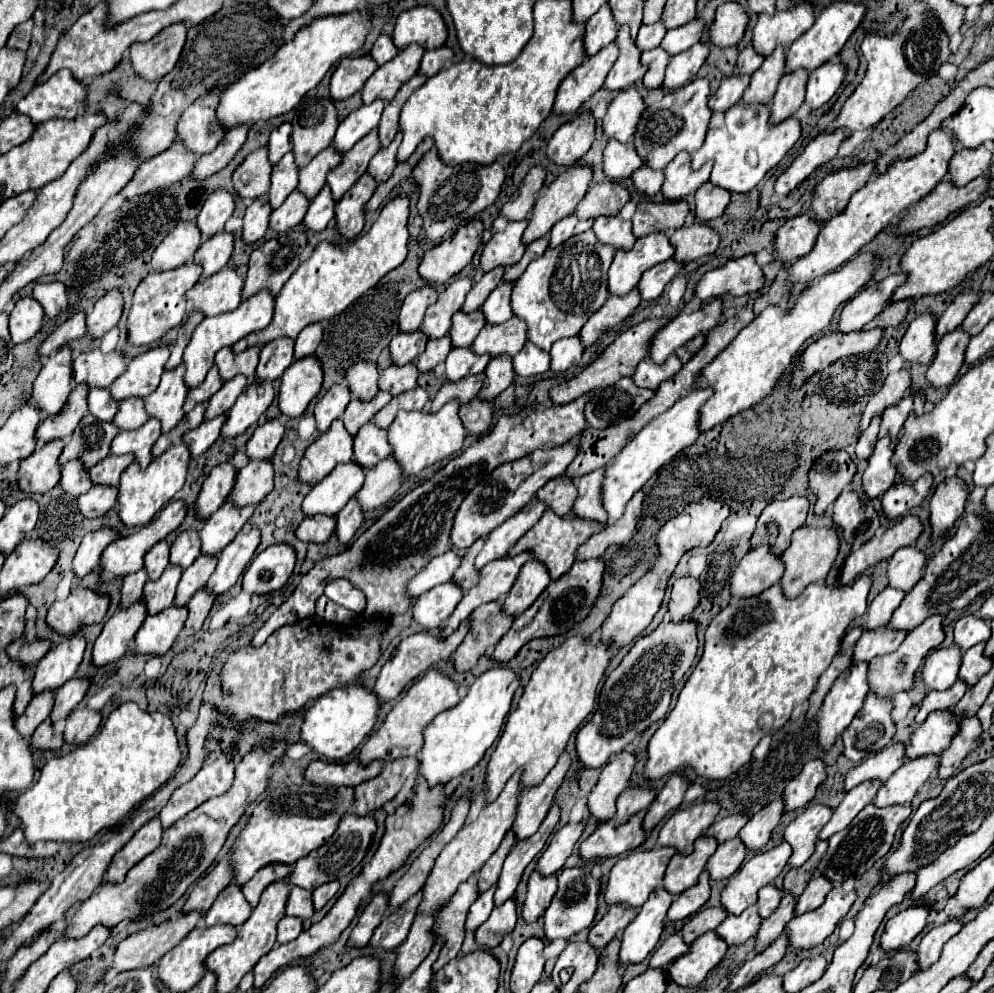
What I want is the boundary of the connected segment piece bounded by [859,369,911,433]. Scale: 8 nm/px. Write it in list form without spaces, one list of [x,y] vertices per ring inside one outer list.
[[[901,369],[897,373],[889,373],[881,391],[877,395],[873,395],[873,399],[867,403],[865,411],[863,411],[863,419],[861,419],[861,427],[859,427],[859,433],[863,433],[871,419],[875,415],[883,415],[883,411],[895,403],[899,403],[903,397],[905,397],[905,391],[909,389],[911,385],[911,375],[907,369]]]

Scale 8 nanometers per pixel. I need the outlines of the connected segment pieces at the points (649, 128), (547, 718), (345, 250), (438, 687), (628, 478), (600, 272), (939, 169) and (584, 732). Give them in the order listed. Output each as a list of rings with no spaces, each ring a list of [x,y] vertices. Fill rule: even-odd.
[[[695,79],[675,91],[665,93],[661,101],[647,107],[639,119],[635,135],[633,135],[633,145],[639,151],[643,165],[647,165],[655,171],[663,171],[665,165],[677,153],[681,153],[681,151],[695,153],[703,145],[709,117],[711,117],[707,101],[709,101],[709,81]]]
[[[569,637],[561,647],[547,653],[533,671],[531,681],[525,687],[517,709],[509,715],[499,745],[491,755],[485,775],[485,803],[499,797],[499,791],[515,771],[521,771],[521,791],[539,785],[547,777],[559,755],[565,751],[571,733],[593,711],[597,685],[609,665],[609,659],[611,653],[607,647],[583,641],[581,637]]]
[[[399,197],[389,201],[377,221],[371,225],[371,229],[357,237],[355,241],[347,241],[341,245],[331,243],[319,243],[311,255],[309,261],[301,263],[295,275],[283,285],[281,293],[275,299],[275,313],[273,321],[257,333],[251,333],[243,337],[239,343],[235,343],[233,353],[241,353],[255,345],[267,345],[271,339],[289,337],[297,339],[297,335],[311,323],[329,321],[335,315],[343,313],[359,295],[375,287],[387,271],[399,267],[407,257],[407,217],[409,217],[409,199]]]
[[[429,669],[415,685],[407,689],[405,697],[391,709],[383,725],[369,735],[369,741],[363,745],[359,753],[359,761],[361,763],[371,763],[375,759],[395,761],[399,757],[419,753],[419,747],[423,747],[423,727],[427,727],[427,723],[431,723],[431,719],[435,719],[441,711],[459,703],[457,689],[459,689],[457,681],[453,681],[449,675],[441,673],[439,669]]]
[[[695,387],[691,393],[683,395],[669,411],[653,419],[647,427],[643,427],[641,433],[635,435],[633,441],[629,441],[619,451],[619,455],[613,457],[603,483],[603,505],[609,513],[609,519],[623,517],[623,507],[627,505],[627,501],[655,475],[655,471],[659,471],[663,463],[669,463],[679,451],[683,451],[683,447],[691,447],[691,443],[699,439],[699,435],[703,433],[699,431],[699,407],[703,407],[703,403],[707,403],[709,397],[711,387]]]
[[[593,231],[567,239],[563,245],[545,251],[517,279],[511,295],[513,315],[527,323],[527,339],[549,351],[561,337],[575,337],[585,321],[607,299],[607,271],[613,261],[613,249],[599,245]]]
[[[935,129],[929,135],[927,149],[923,153],[913,155],[911,159],[895,161],[883,175],[869,179],[869,183],[851,197],[847,209],[823,225],[813,251],[809,255],[801,257],[797,263],[793,263],[793,267],[789,269],[787,283],[807,283],[815,277],[835,271],[843,263],[847,263],[879,231],[883,231],[887,225],[895,223],[903,211],[907,211],[911,205],[919,203],[923,197],[929,195],[929,191],[933,191],[933,187],[939,185],[939,181],[947,175],[947,167],[949,167],[951,155],[955,155],[955,151],[957,151],[955,139],[951,139],[951,135],[947,135],[947,131]]]
[[[693,621],[661,623],[653,633],[635,641],[621,665],[609,673],[601,695],[599,707],[591,721],[577,733],[577,759],[583,769],[603,767],[613,753],[623,751],[639,731],[645,731],[655,721],[663,719],[675,683],[683,679],[697,655],[697,635]]]

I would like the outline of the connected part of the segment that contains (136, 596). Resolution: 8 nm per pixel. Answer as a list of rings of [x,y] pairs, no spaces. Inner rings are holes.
[[[141,569],[137,573],[131,573],[123,579],[121,585],[121,609],[131,607],[131,603],[137,603],[143,595],[143,585],[147,583],[147,573]]]

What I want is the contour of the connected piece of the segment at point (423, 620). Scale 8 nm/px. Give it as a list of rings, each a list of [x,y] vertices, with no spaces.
[[[443,583],[433,587],[431,591],[417,597],[415,605],[411,607],[413,619],[423,629],[437,629],[439,625],[447,623],[451,617],[451,611],[459,605],[459,599],[463,597],[463,589],[457,583]]]

